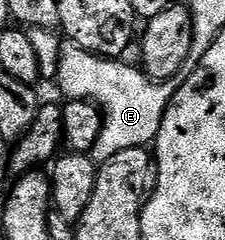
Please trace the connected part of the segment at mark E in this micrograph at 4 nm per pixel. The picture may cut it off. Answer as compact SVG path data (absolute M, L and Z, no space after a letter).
M65 39L60 45L60 64L56 68L54 77L55 83L60 83L60 88L65 92L68 100L90 100L100 107L104 113L104 125L102 134L98 134L98 142L94 142L91 150L91 157L97 162L103 162L114 158L118 150L134 150L151 145L156 139L158 130L162 126L162 118L168 109L168 103L174 98L174 94L179 90L181 81L179 79L167 82L157 82L151 78L144 80L124 80L128 76L128 68L125 61L120 58L105 58L95 56L93 52L87 52L84 48L79 48L73 40Z

